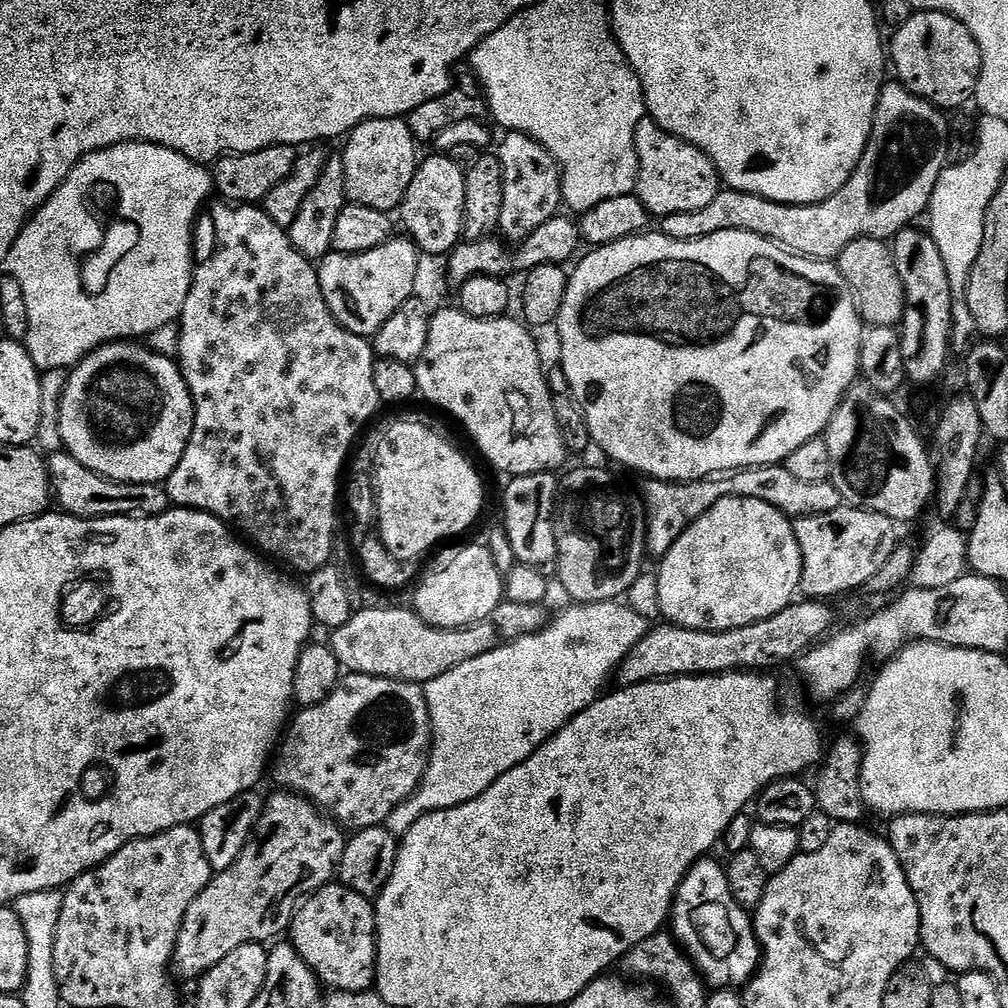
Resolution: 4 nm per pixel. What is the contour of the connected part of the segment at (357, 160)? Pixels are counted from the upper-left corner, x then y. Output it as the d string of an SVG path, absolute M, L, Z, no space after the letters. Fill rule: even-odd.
M391 116L374 118L353 128L346 137L344 148L344 194L351 203L370 206L370 210L395 213L414 182L418 141L410 134L407 119Z

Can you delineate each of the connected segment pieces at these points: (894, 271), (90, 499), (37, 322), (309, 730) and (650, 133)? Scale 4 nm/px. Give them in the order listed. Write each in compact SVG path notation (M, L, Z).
M864 236L850 242L850 246L846 246L838 258L838 267L842 278L846 278L850 286L852 297L856 299L856 308L865 325L891 328L903 321L905 302L902 278L898 278L898 266L892 257L891 247L885 241Z
M63 450L53 452L47 457L48 477L52 483L52 495L55 503L60 503L59 511L61 513L77 516L79 520L97 520L107 516L160 516L167 512L170 507L168 498L168 489L164 484L127 484L111 480L105 476L94 474L94 470L86 470L69 452Z
M116 144L112 148L103 148L100 152L92 152L83 156L70 170L70 174L58 186L55 194L34 213L31 220L25 224L18 234L10 254L2 262L2 268L7 275L14 277L18 286L22 286L22 294L26 294L26 315L30 317L27 345L30 358L34 358L34 366L41 373L71 370L80 361L88 357L88 353L101 348L109 342L132 342L137 338L147 338L154 330L167 324L179 321L180 311L186 302L186 294L192 285L194 259L192 260L192 223L204 204L208 195L213 195L211 171L203 163L186 158L181 152L163 148L157 144Z
M348 674L341 679L339 686L322 702L313 708L305 708L297 711L294 719L287 725L282 736L282 743L275 753L270 764L270 776L277 780L281 789L307 796L317 808L331 816L337 824L348 830L359 830L361 828L379 828L387 821L389 814L395 812L404 801L408 800L416 791L420 781L424 779L426 761L430 755L432 742L432 723L428 713L428 703L424 697L424 689L421 685L410 684L407 680L387 680L381 676L357 676Z
M646 118L638 122L638 130L634 134L634 146L638 158L638 170L636 171L635 196L642 202L649 217L663 218L670 214L686 214L694 210L702 210L714 202L716 195L722 190L720 171L714 166L714 162L702 150L687 144L685 140L679 140L674 134L662 130L652 119Z

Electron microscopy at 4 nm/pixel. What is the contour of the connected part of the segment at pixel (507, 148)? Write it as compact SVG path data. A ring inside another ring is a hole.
M508 132L505 140L501 142L498 155L504 181L502 182L502 218L498 229L499 235L505 241L519 246L538 230L538 226L546 226L561 211L562 197L560 194L560 168L556 160L548 153L546 146L542 146L532 136L525 132Z

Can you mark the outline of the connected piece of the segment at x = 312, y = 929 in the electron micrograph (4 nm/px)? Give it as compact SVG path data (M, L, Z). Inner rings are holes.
M333 882L313 892L296 909L290 929L290 943L321 985L335 991L369 991L376 983L376 909L369 897L350 890L346 885Z

